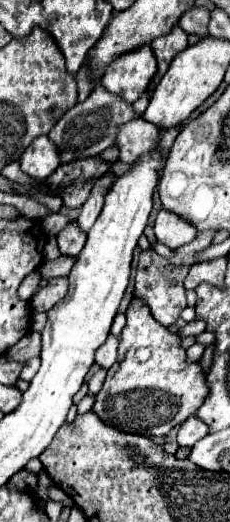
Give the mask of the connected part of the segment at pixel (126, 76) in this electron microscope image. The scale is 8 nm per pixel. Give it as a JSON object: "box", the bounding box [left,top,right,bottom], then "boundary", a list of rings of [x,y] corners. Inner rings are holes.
{"box":[103,45,157,103],"boundary":[[[143,45],[139,51],[117,57],[103,75],[103,87],[127,103],[135,103],[141,93],[147,89],[151,77],[157,71],[157,61],[149,45]]]}

